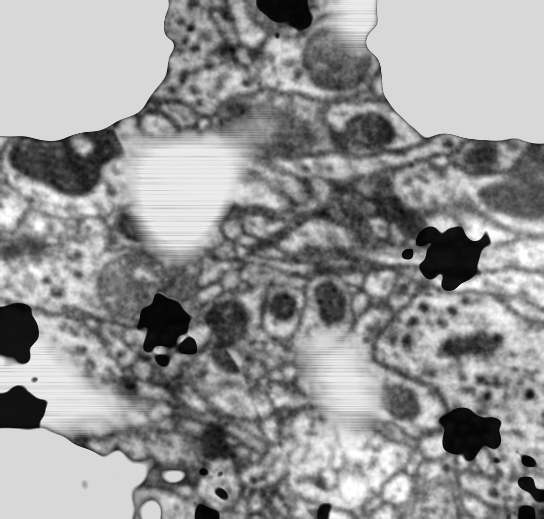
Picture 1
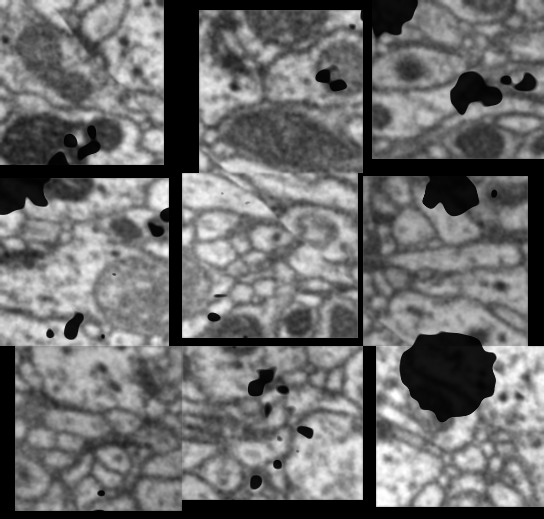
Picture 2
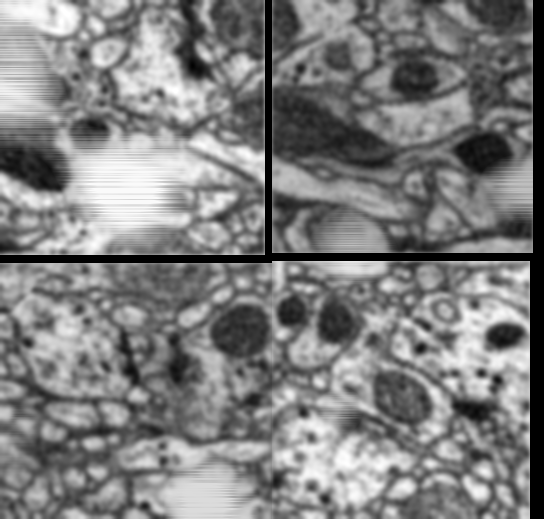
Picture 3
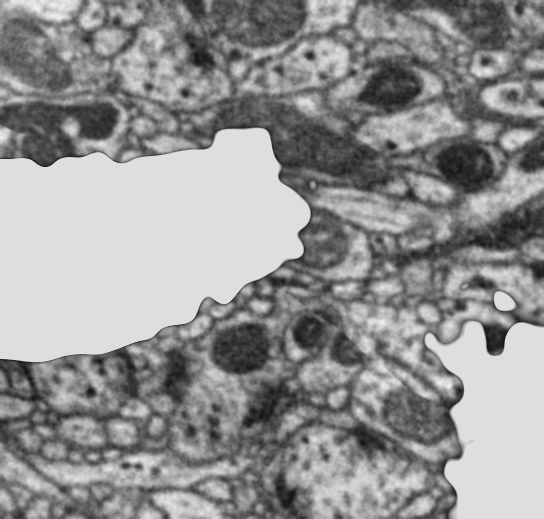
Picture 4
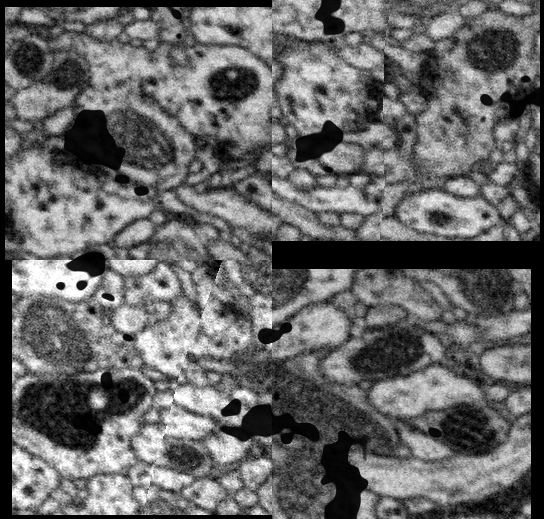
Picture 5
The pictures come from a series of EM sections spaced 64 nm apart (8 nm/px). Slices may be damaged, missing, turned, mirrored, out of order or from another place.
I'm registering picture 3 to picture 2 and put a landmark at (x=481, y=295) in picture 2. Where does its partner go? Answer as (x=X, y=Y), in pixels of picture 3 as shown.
(x=509, y=294)

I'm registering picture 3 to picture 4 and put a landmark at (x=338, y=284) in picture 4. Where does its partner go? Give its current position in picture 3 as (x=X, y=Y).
(x=353, y=283)

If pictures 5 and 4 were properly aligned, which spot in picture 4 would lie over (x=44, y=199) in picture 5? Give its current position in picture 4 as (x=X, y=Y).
(x=325, y=474)

